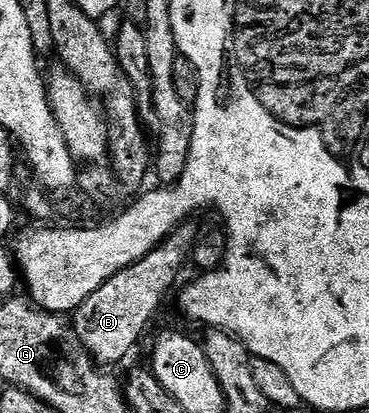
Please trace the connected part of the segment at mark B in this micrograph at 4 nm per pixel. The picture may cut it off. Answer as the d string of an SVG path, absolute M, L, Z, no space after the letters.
M186 221L164 242L151 249L141 260L129 268L115 273L110 280L89 297L71 315L71 330L86 355L98 365L121 363L141 339L145 326L161 307L161 298L173 287L181 266L190 258L198 228Z

